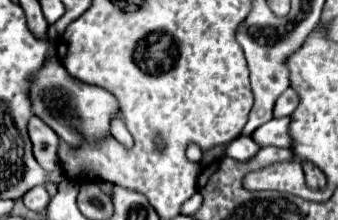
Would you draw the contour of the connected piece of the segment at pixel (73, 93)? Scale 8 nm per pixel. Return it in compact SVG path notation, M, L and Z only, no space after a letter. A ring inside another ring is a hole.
M50 59L44 69L40 69L30 89L30 97L34 103L34 113L46 121L58 137L72 145L80 145L82 139L98 139L106 135L110 129L110 117L120 111L114 95L106 93L102 87L72 79L58 59Z

